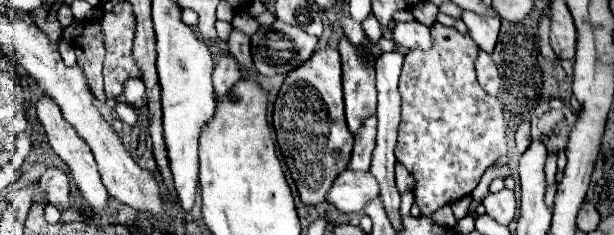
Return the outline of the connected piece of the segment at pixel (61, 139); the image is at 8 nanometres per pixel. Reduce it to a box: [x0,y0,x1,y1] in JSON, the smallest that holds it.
[37,96,109,214]

